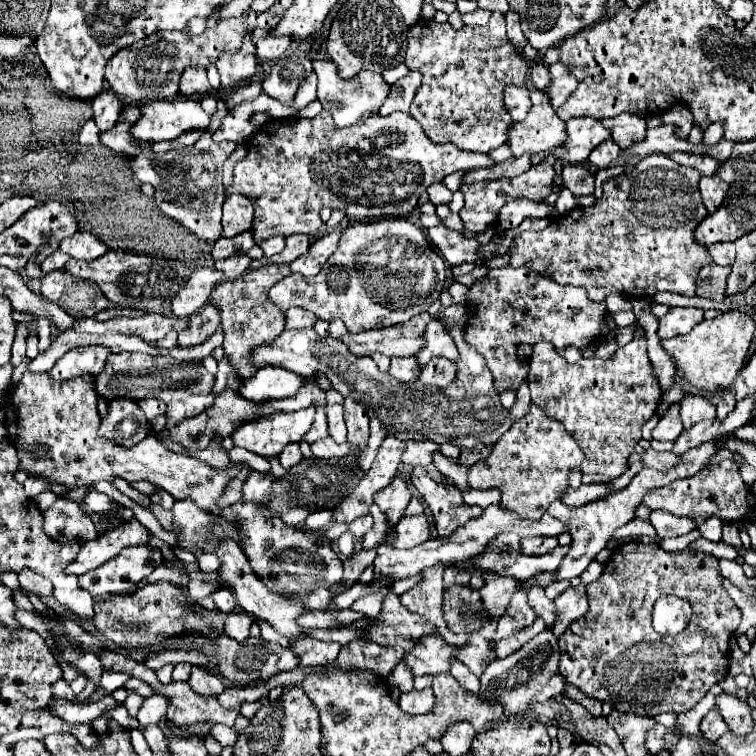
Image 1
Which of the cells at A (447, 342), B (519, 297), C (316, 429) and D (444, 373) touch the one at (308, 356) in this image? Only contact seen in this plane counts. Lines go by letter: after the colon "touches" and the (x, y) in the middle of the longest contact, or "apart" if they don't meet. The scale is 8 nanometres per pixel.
A: touches (456, 349)
B: touches (485, 362)
C: apart
D: touches (436, 386)

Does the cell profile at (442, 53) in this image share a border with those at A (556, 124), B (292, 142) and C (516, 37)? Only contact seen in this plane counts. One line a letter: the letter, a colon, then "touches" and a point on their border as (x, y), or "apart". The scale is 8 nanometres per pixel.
A: touches (509, 133)
B: touches (443, 143)
C: touches (506, 34)

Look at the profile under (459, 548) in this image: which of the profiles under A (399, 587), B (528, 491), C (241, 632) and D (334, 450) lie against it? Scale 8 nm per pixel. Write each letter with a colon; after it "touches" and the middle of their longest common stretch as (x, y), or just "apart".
A: touches (408, 577)
B: touches (519, 515)
C: apart
D: apart

